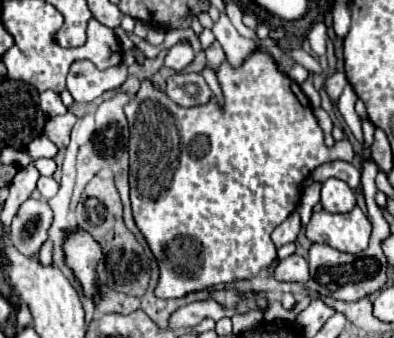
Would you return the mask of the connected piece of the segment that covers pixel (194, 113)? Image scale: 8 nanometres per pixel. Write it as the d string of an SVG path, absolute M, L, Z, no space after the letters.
M255 50L239 68L223 62L217 80L225 96L223 108L217 106L215 98L199 108L179 108L165 92L155 90L149 80L141 82L137 96L125 106L131 130L131 208L137 228L157 258L157 298L183 298L215 284L255 278L277 258L271 232L297 208L303 180L325 162L353 162L349 140L341 140L333 148L325 146L309 98L299 84L277 70L269 54Z

